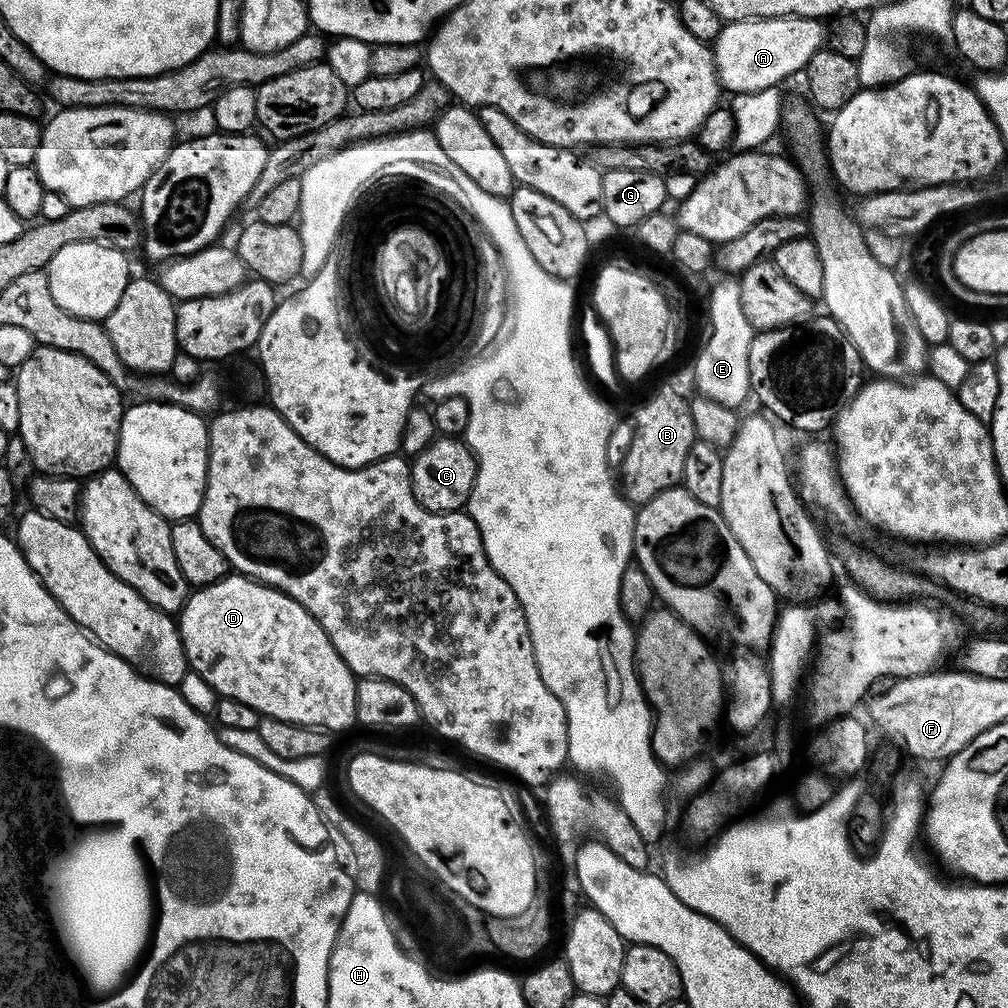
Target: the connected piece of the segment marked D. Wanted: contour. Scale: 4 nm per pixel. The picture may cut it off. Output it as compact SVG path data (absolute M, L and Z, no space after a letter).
M229 574L224 579L207 584L204 588L196 588L184 603L184 608L178 613L178 627L180 641L184 647L184 653L188 659L188 667L197 672L216 692L217 697L246 702L261 717L272 716L276 720L285 720L291 724L304 724L307 728L326 728L333 734L339 734L343 728L357 723L356 718L356 686L357 677L346 666L346 662L334 650L330 638L322 630L322 626L307 612L294 598L290 598L285 592L279 592L276 588L269 588L267 584L251 579L243 574Z

